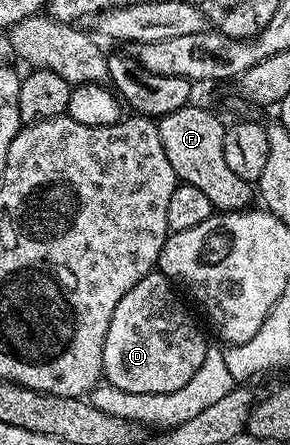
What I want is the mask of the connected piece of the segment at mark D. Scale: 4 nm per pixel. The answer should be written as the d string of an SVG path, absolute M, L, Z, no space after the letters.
M161 272L145 274L124 292L104 336L102 373L109 385L120 388L120 392L167 394L184 388L196 376L196 368L204 364L208 339L177 293L175 283Z

